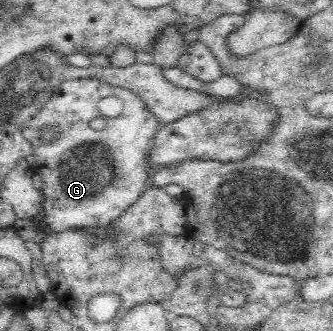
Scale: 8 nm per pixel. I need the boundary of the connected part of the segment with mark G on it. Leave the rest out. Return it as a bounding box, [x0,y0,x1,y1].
[22,79,161,232]

